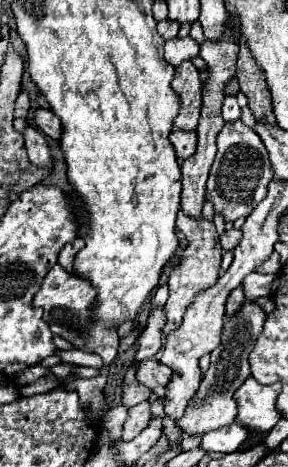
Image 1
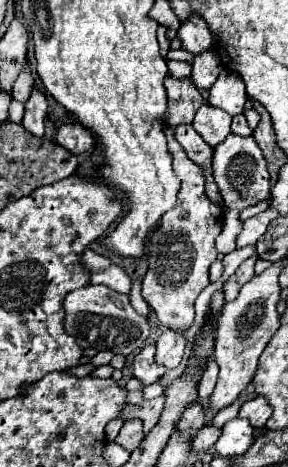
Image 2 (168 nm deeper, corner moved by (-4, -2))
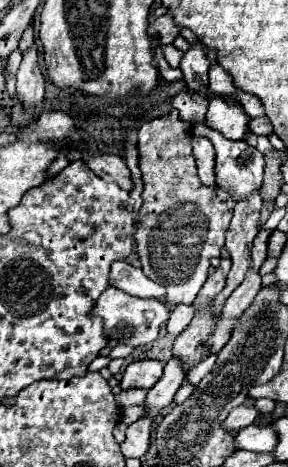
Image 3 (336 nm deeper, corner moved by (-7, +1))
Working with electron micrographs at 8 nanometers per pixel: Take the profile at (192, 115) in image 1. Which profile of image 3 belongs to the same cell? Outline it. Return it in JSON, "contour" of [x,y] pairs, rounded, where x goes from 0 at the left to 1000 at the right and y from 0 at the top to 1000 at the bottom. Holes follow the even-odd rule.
{"contour":[[[632,193],[604,206],[597,214],[597,231],[611,231],[625,240],[625,253],[660,261],[660,266],[688,266],[708,261],[715,253],[715,231],[722,231],[722,214],[688,206],[681,197],[653,197]]]}

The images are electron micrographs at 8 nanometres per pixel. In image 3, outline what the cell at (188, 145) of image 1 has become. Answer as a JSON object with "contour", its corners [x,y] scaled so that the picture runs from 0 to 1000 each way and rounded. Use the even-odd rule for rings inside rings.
{"contour":[[[708,291],[667,296],[667,321],[688,351],[688,377],[715,398],[750,398],[747,388],[747,321],[736,304]]]}

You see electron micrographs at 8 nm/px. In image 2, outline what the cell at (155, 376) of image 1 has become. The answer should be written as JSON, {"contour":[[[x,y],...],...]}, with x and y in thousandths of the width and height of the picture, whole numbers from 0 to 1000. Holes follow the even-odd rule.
{"contour":[[[594,704],[566,709],[545,726],[545,773],[566,777],[580,790],[622,786],[642,760],[642,730],[649,722],[635,713],[601,713]]]}

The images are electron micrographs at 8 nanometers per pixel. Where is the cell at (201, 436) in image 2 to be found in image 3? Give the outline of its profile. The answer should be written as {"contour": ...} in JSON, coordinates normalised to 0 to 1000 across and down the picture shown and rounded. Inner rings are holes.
{"contour":[[[854,865],[819,869],[819,874],[792,887],[792,895],[771,904],[771,916],[792,921],[792,925],[819,925],[819,921],[833,921],[833,916],[854,916],[854,912],[882,908],[889,891],[896,891],[896,882],[889,882],[889,874],[882,874],[875,865],[861,865],[861,869],[854,869]]]}

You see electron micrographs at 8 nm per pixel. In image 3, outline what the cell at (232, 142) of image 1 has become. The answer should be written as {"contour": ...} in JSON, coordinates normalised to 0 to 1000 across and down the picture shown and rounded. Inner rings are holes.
{"contour":[[[715,266],[674,270],[681,291],[722,291],[750,317],[750,394],[778,403],[819,428],[847,428],[889,407],[910,403],[910,364],[917,364],[917,330],[861,313],[847,300],[792,300],[778,287],[750,278],[722,278]]]}

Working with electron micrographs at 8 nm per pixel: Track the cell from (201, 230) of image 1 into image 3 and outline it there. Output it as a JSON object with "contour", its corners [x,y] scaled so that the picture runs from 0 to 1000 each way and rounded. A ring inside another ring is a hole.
{"contour":[[[611,236],[493,266],[493,274],[479,278],[479,330],[486,330],[486,364],[500,385],[500,411],[493,411],[500,437],[479,458],[479,493],[472,493],[479,548],[500,587],[514,587],[521,600],[576,617],[569,647],[590,655],[667,651],[667,638],[681,638],[694,612],[722,595],[729,552],[764,548],[764,531],[778,527],[778,501],[799,484],[806,450],[819,437],[819,428],[785,407],[722,403],[694,390],[681,373],[681,343],[660,317],[660,296],[667,296],[667,266],[625,257]]]}

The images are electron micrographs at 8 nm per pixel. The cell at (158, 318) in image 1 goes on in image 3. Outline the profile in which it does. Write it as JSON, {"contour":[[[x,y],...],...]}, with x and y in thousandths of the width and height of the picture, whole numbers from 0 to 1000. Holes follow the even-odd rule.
{"contour":[[[486,771],[458,775],[424,809],[424,831],[528,831],[563,809],[569,775],[556,771]]]}

